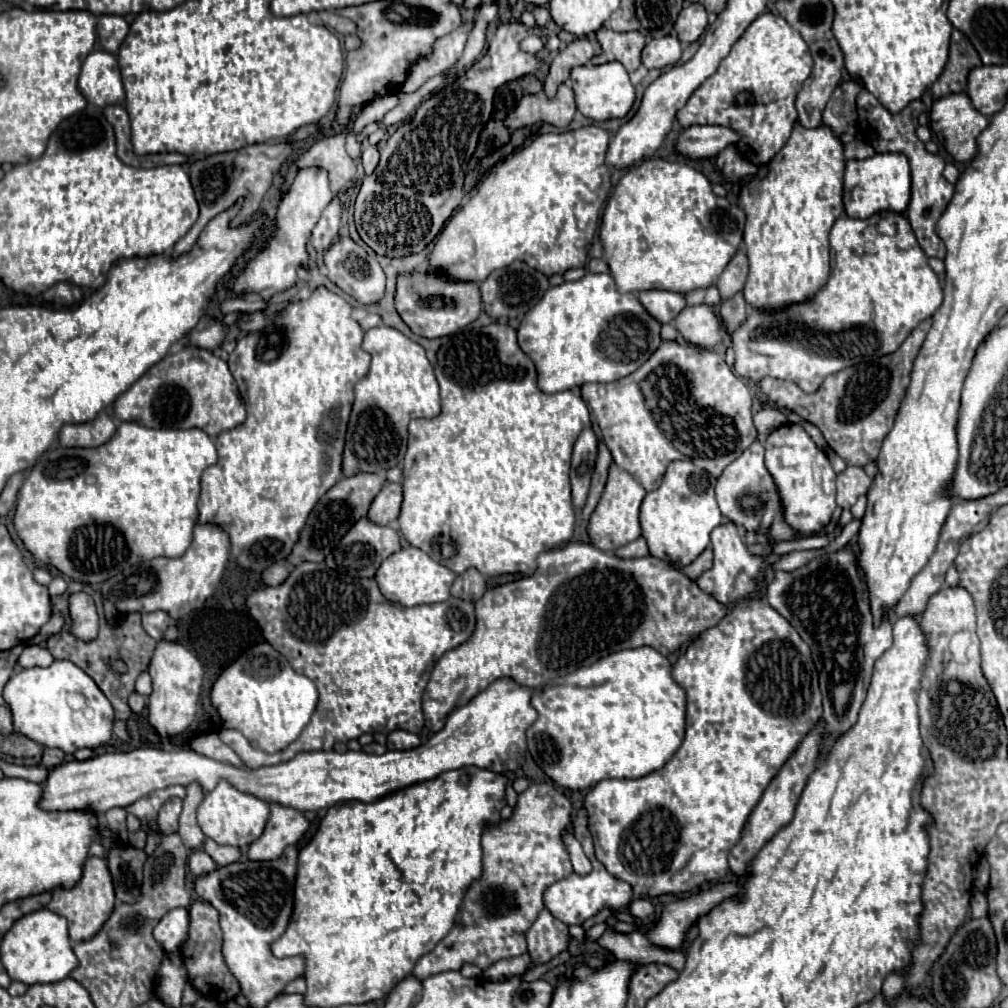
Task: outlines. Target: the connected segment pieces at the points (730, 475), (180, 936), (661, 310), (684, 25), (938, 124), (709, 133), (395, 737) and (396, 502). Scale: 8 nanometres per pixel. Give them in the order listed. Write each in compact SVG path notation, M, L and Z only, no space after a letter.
M754 441L750 449L746 449L738 459L734 459L722 471L722 475L716 481L716 501L722 515L728 521L746 527L748 531L760 531L760 533L770 531L776 513L782 511L782 505L772 475L764 467L764 447L760 441Z
M182 907L172 909L154 927L154 939L164 947L164 951L178 953L180 945L186 941L188 923L190 923L188 909L182 909Z
M640 291L638 299L660 323L670 323L686 307L684 295L674 291Z
M690 3L678 13L678 19L674 23L674 29L678 33L678 39L688 45L694 43L708 25L708 13L702 3Z
M952 93L934 101L930 111L930 129L936 133L936 139L944 145L944 149L960 163L970 161L976 155L976 137L988 127L988 119L978 113L966 93Z
M694 125L682 129L676 141L676 153L688 159L708 159L720 153L724 147L738 141L738 135L728 127L718 125Z
M394 731L388 735L388 749L390 751L408 751L420 745L420 737L410 731Z
M386 483L382 491L374 497L368 511L368 519L374 521L376 525L390 525L392 521L398 519L400 505L402 505L402 487L398 483Z

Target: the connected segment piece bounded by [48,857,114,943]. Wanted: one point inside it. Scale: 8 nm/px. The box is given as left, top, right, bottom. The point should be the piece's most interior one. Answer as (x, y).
(88, 904)

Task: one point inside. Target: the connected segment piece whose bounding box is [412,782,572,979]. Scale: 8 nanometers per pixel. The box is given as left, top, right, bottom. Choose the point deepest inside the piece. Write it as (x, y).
(522, 856)

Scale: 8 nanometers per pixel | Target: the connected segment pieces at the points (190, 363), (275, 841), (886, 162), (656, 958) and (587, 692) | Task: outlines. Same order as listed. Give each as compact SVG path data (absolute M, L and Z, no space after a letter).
M184 347L178 353L170 353L148 369L126 393L116 399L114 413L120 421L134 421L144 427L200 427L210 437L216 437L246 419L246 407L228 363L212 351L198 347Z
M270 803L270 819L266 823L266 829L262 837L250 845L246 857L250 861L278 859L288 845L298 843L306 829L308 821L300 811L282 807L278 803Z
M876 153L870 159L846 161L844 207L854 219L866 219L878 211L904 213L910 201L910 165L902 153Z
M608 929L598 943L606 947L620 961L638 961L638 963L664 963L676 969L678 973L684 967L686 955L682 949L678 953L670 953L670 949L654 949L650 939L644 933L616 933Z
M650 647L622 649L560 679L554 687L538 689L532 697L538 719L528 729L528 751L542 771L566 789L588 789L602 779L644 777L658 771L684 739L686 693L672 677L668 657Z

